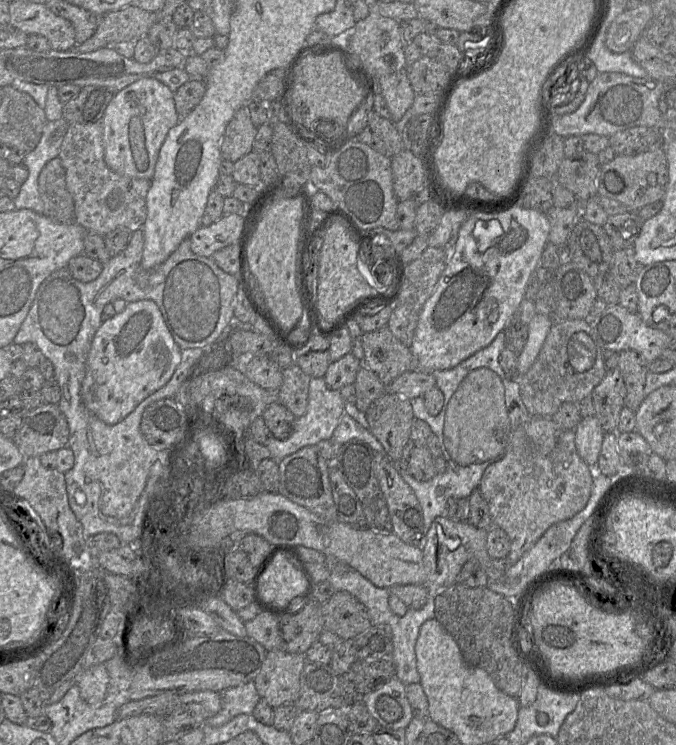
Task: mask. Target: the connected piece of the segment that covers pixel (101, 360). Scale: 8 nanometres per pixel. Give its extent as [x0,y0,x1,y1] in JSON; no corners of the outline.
[81,300,181,425]

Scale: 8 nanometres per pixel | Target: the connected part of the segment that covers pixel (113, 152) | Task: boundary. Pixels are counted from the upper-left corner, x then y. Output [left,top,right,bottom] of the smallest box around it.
[101,77,179,180]

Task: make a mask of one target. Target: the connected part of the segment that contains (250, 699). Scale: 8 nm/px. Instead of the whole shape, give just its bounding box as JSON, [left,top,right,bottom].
[205,681,260,727]

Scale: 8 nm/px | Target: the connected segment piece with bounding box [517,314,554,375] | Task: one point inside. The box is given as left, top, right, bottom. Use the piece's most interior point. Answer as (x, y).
(538, 328)

